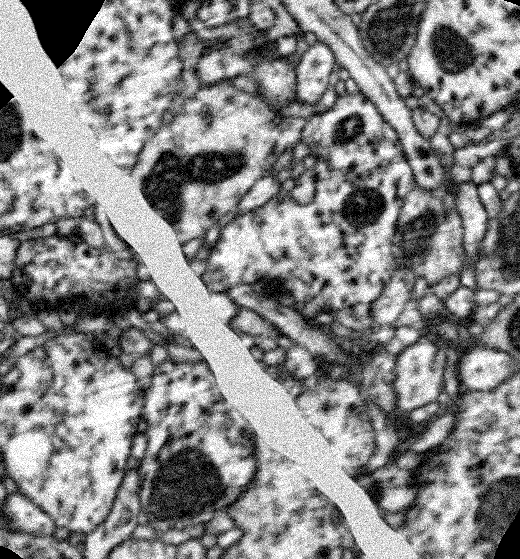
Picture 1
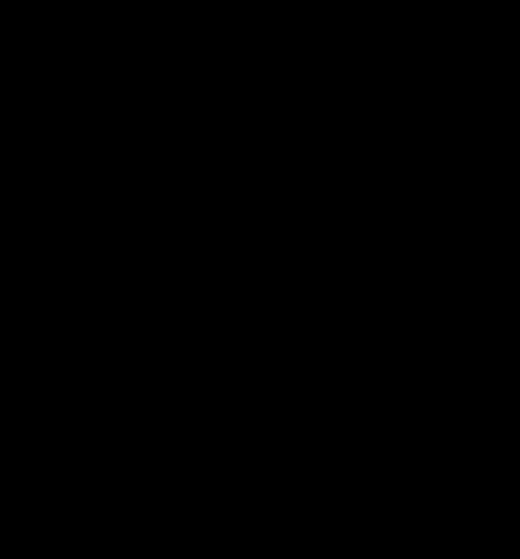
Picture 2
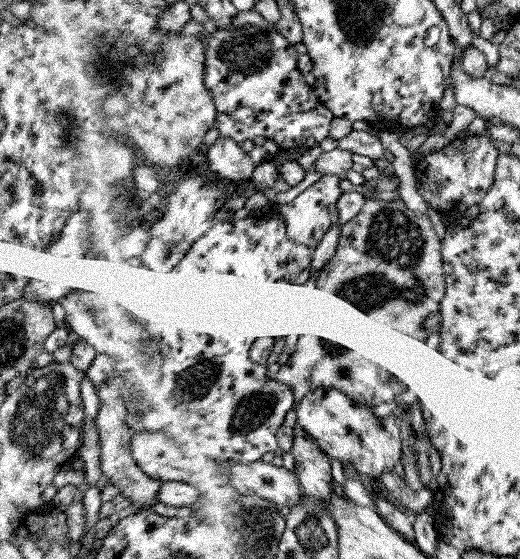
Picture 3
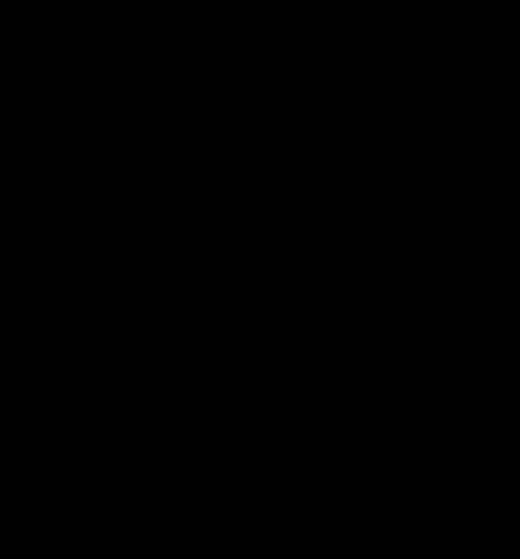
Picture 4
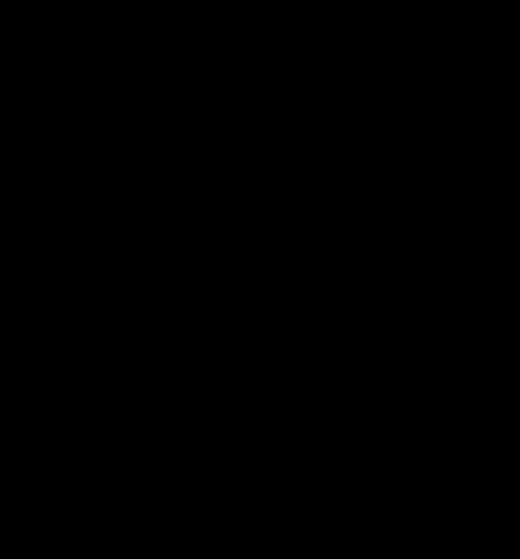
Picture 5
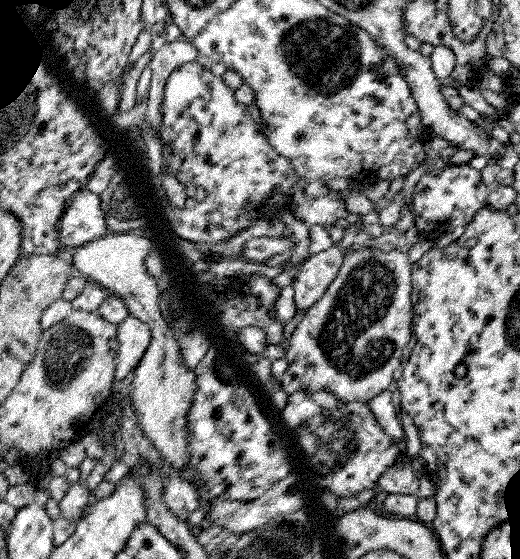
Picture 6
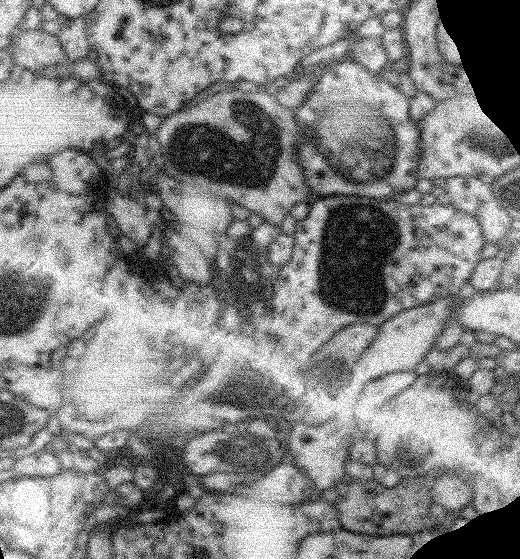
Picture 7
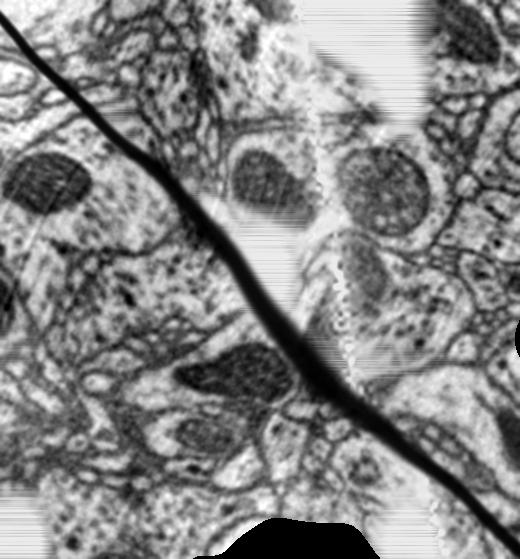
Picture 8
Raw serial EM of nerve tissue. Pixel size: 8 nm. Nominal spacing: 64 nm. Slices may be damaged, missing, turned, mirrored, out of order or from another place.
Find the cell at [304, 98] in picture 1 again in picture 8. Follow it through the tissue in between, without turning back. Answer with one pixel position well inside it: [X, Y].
[509, 227]

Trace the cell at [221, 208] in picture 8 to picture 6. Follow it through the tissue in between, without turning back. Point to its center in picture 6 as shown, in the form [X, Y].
[316, 275]

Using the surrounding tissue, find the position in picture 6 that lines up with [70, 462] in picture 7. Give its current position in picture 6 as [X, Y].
[141, 39]

